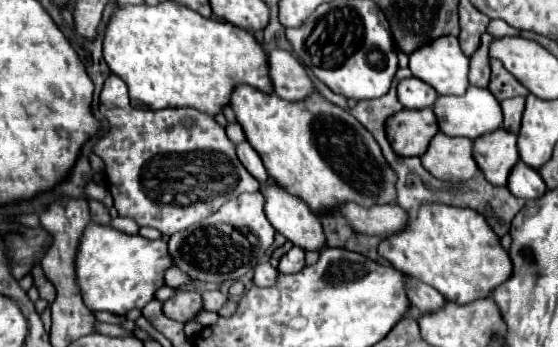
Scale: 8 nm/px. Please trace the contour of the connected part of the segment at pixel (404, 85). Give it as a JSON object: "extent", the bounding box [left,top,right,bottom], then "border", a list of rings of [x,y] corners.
{"extent":[398,77,438,109],"border":[[[410,77],[398,83],[398,99],[406,109],[426,109],[434,107],[438,93],[428,83]]]}

